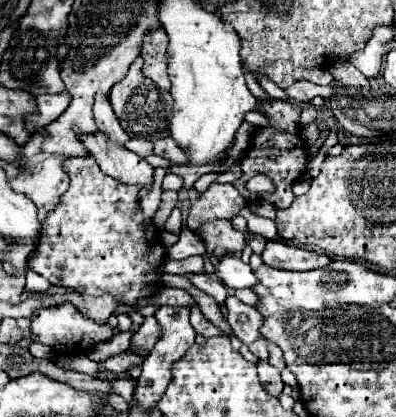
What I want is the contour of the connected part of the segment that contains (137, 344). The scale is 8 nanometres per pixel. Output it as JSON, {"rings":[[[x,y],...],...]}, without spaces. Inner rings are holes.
{"rings":[[[146,317],[142,327],[132,335],[130,347],[132,349],[152,349],[154,341],[158,341],[158,323],[154,321],[154,317]]]}

